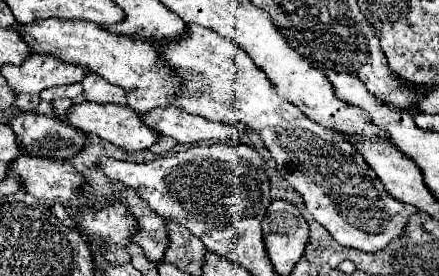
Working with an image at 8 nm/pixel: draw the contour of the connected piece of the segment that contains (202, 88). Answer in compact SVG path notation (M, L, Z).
M189 25L187 37L181 37L175 41L161 41L161 59L171 69L175 69L185 83L183 91L173 99L171 105L175 105L187 113L197 113L197 115L203 115L211 121L219 121L225 125L243 123L251 131L259 133L265 147L269 149L275 165L277 165L277 171L303 197L307 211L315 217L317 223L321 223L333 235L333 239L339 245L359 249L363 253L377 253L377 251L387 249L387 245L393 239L405 235L405 225L417 209L393 199L385 191L379 177L365 163L361 153L345 139L345 135L325 129L321 125L315 125L295 105L287 103L287 99L283 99L275 91L275 87L267 79L265 71L261 71L251 61L251 57L243 49L239 49L233 41L219 37L217 33L213 33L211 29L205 29L201 25Z

